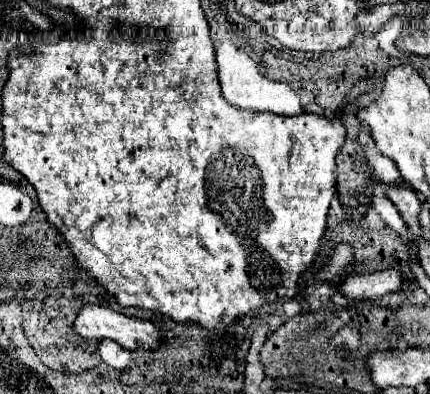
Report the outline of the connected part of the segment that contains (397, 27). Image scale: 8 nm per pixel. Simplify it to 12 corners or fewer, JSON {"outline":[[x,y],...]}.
{"outline":[[392,17],[374,37],[388,55],[405,58],[394,41],[402,33],[402,19]]}

